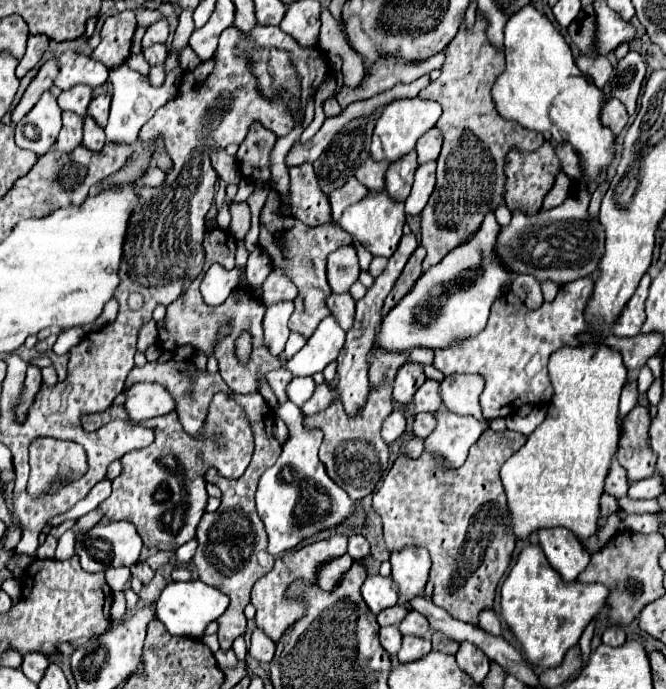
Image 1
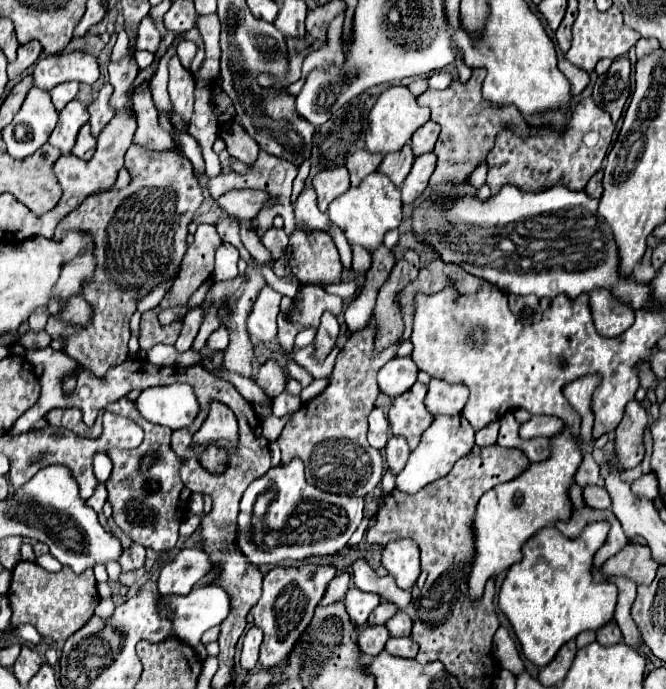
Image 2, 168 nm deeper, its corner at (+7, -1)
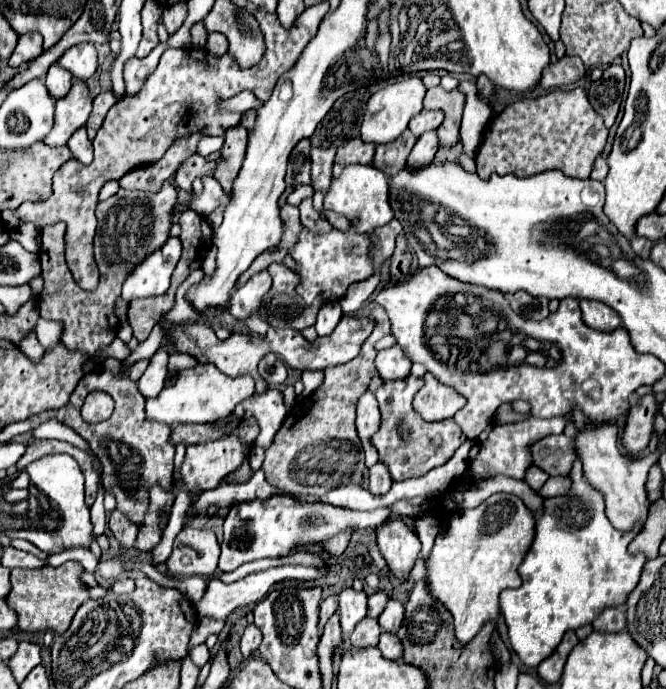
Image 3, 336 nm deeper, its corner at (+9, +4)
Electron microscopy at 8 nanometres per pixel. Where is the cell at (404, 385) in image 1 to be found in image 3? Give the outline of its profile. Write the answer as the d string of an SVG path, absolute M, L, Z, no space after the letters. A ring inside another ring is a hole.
M398 344L378 352L376 356L376 370L384 382L406 378L410 374L410 366L412 366L410 358L404 354L404 350Z

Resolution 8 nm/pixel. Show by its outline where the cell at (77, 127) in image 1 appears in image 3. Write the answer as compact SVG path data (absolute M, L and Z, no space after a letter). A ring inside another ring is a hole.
M76 82L70 92L56 102L54 126L44 136L44 144L48 146L66 146L70 136L82 128L92 110L92 96L86 82Z

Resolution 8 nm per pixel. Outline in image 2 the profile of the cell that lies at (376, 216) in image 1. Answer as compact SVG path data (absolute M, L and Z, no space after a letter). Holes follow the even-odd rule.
M372 173L368 179L364 179L364 183L350 187L344 195L334 199L328 207L328 217L342 229L350 245L360 245L368 251L376 251L384 245L384 235L390 229L398 229L402 221L400 189L390 179L384 179L384 175Z

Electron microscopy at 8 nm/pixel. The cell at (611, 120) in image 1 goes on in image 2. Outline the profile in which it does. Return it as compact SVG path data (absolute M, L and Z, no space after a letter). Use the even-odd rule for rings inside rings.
M592 97L582 99L572 111L572 119L564 135L540 131L536 137L516 137L510 131L500 133L492 151L488 153L488 179L492 195L496 195L504 185L514 185L524 193L542 193L552 185L566 185L570 189L584 189L588 179L602 167L608 145L612 141L614 123L604 109L600 109Z

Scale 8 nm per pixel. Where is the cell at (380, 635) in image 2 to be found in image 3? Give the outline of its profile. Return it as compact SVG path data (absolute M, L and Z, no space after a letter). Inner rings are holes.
M364 618L362 622L356 624L356 630L350 636L350 642L354 648L368 648L368 646L376 646L378 638L380 638L382 628L378 626L378 620L374 618Z

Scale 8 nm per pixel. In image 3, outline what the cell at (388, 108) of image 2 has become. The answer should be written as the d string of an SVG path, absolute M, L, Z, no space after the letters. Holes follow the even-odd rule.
M418 76L380 88L376 94L370 96L366 104L366 114L362 118L362 128L360 128L362 140L378 146L378 144L390 142L392 138L398 138L398 134L402 134L402 130L408 128L410 118L422 110L424 94L426 94L426 86L422 84L422 78Z

